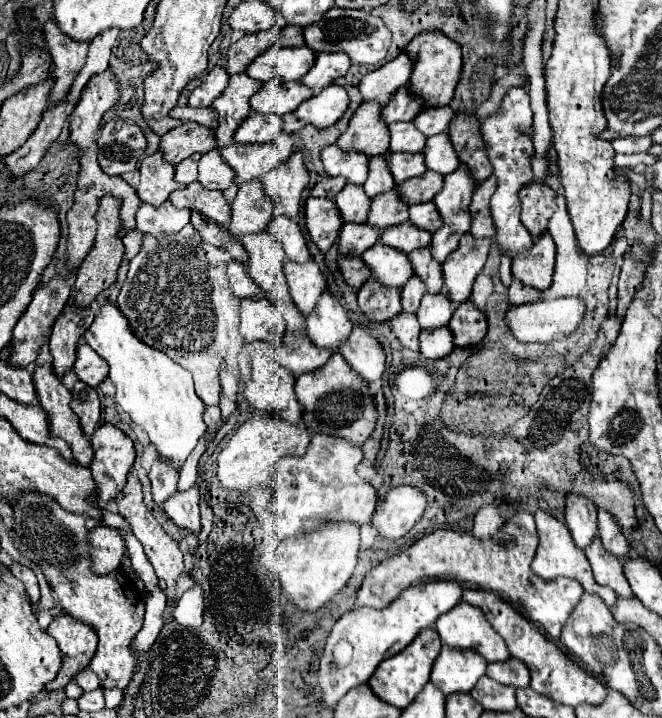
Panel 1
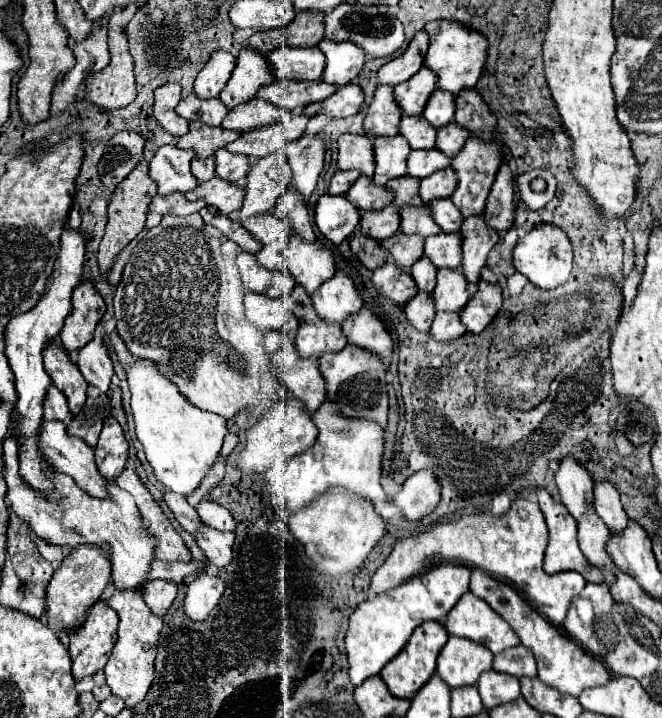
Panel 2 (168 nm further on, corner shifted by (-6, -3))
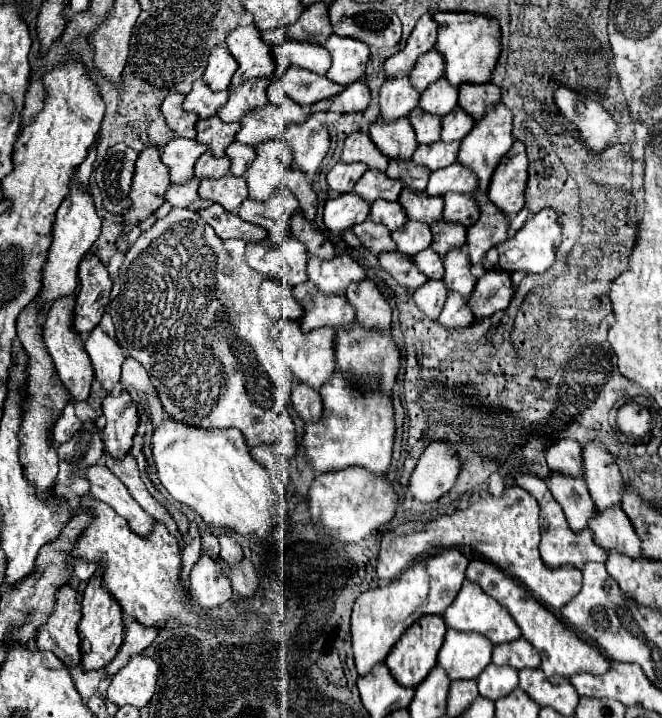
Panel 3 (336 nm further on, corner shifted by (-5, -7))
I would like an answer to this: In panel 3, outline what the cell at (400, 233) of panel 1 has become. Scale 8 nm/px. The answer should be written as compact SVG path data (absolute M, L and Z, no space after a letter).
M403 189L399 195L399 203L403 205L409 221L421 223L437 223L443 213L443 197L429 197L427 193L417 193L411 189Z

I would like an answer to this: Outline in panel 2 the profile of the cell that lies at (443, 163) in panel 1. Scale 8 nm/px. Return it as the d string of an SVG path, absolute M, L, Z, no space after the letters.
M450 121L446 127L438 129L438 139L436 139L436 147L440 151L444 151L446 155L454 157L462 145L466 143L466 139L470 137L470 133L464 127L458 127L458 123Z

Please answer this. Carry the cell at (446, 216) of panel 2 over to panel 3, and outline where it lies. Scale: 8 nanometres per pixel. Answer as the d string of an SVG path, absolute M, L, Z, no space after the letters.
M449 193L443 197L445 199L445 211L443 211L443 219L447 223L461 223L465 227L473 225L477 221L479 209L475 205L475 199L471 195L457 195L457 193Z

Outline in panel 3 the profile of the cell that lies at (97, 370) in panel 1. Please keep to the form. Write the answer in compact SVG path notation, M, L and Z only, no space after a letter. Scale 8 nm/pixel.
M95 327L85 341L85 351L91 359L95 379L103 385L103 389L109 393L117 383L121 375L121 363L127 357L127 353L115 343L115 339L107 337L101 327Z

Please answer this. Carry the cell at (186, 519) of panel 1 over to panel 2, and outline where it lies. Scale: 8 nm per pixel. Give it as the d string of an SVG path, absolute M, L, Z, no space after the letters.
M202 525L202 535L198 535L196 543L208 557L208 561L222 569L232 561L232 545L234 545L234 535L226 535L222 531L210 531L206 525Z

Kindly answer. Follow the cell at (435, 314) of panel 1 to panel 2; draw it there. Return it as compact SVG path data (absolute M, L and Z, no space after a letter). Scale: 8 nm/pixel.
M438 269L434 297L438 311L462 311L470 299L470 283L460 269Z

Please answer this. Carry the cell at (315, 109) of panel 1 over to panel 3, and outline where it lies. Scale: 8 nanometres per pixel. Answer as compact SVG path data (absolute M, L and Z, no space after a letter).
M355 81L343 89L341 95L335 95L333 99L323 99L321 103L315 103L311 107L311 113L319 111L333 111L333 113L359 113L365 111L369 105L369 87L361 81Z

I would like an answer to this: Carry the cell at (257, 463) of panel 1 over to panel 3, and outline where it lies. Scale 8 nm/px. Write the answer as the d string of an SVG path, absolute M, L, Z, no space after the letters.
M299 383L293 387L293 409L297 411L297 415L301 417L301 421L305 425L309 423L317 423L317 419L321 419L321 395L313 389L309 389L307 385Z

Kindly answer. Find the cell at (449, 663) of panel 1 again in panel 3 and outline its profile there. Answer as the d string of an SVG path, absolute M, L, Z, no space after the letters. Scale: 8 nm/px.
M447 631L437 663L453 681L477 679L477 675L491 663L491 651L493 643L489 643L485 635L461 635L459 631Z

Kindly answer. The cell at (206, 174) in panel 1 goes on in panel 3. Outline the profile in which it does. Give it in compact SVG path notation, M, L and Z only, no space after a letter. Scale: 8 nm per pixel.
M233 141L233 143L227 147L225 155L227 155L229 161L231 161L229 173L241 177L241 175L245 175L245 171L249 169L249 165L253 163L253 159L255 159L255 149L249 147L249 145L243 145L243 143Z

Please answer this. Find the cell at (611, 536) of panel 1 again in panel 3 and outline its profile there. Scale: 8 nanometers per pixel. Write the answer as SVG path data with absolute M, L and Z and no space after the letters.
M589 441L583 445L583 469L591 499L599 511L621 505L625 483L619 475L617 463L599 441Z

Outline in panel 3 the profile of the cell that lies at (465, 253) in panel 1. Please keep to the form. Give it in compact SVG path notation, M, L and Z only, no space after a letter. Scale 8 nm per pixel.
M477 195L475 197L477 207L479 207L479 221L467 229L467 247L469 247L469 257L471 265L479 263L485 253L503 243L507 239L507 229L509 229L509 219L489 203L489 197Z

